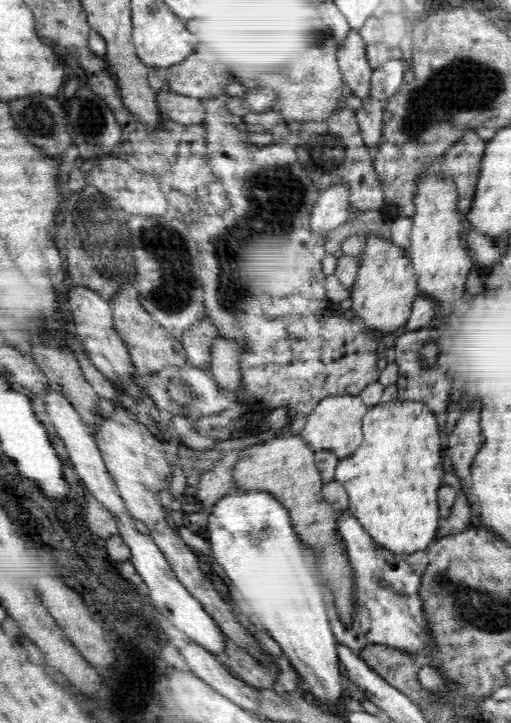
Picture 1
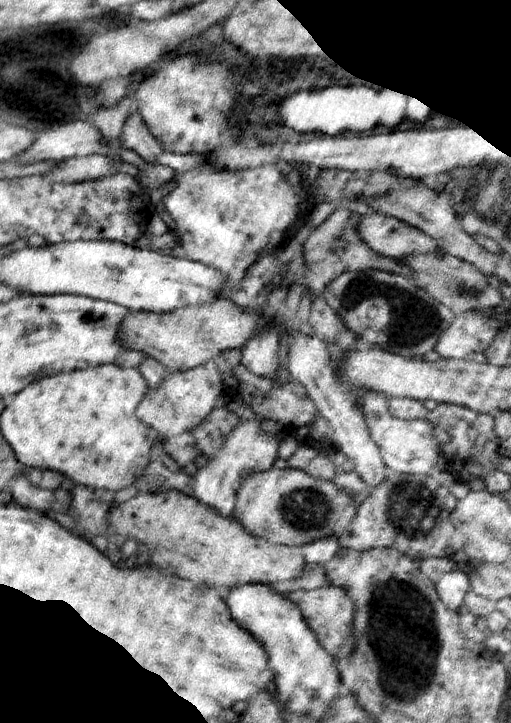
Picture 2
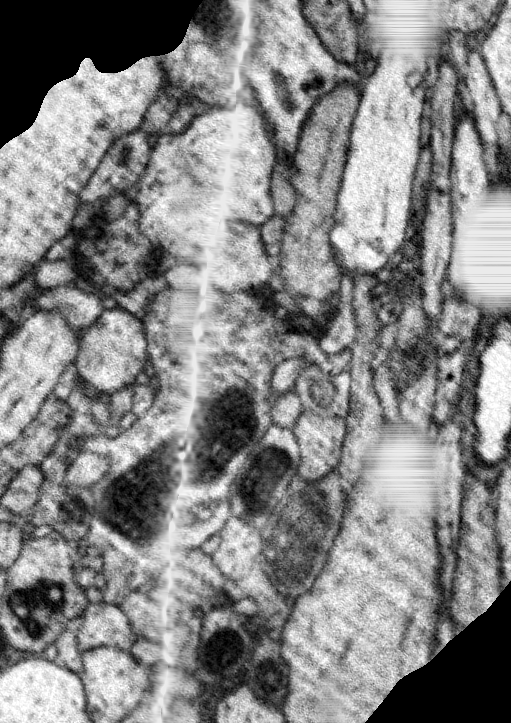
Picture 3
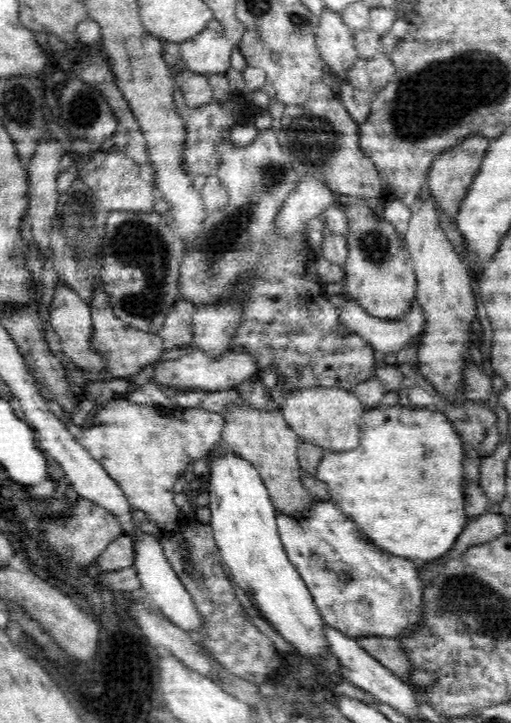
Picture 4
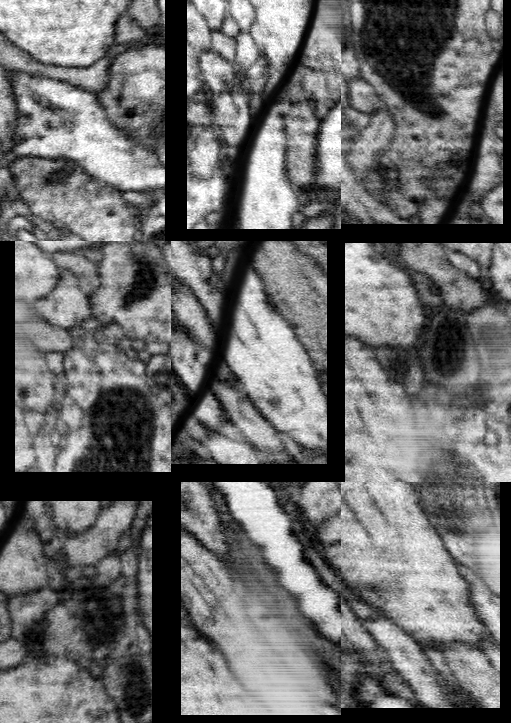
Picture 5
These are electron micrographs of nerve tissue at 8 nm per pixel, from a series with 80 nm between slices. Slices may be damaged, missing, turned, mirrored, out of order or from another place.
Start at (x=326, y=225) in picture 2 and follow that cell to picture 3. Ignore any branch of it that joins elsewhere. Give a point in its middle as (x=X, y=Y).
(x=320, y=438)

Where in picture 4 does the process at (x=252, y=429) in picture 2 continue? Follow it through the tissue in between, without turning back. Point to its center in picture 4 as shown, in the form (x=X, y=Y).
(x=386, y=336)

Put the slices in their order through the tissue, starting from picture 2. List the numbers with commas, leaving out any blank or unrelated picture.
2, 4, 1, 3, 5

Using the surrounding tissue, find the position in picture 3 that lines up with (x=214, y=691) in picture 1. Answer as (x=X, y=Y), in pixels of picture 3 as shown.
(x=501, y=109)

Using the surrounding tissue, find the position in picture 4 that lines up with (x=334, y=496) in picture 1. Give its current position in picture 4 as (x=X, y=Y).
(x=320, y=495)

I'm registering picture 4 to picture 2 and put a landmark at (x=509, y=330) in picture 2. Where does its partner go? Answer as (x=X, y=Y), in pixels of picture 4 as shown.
(x=99, y=148)

